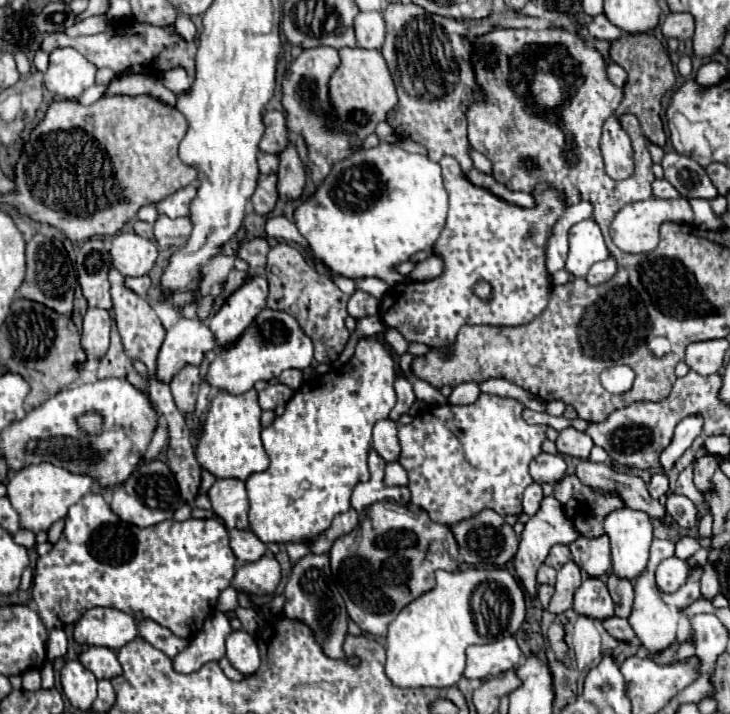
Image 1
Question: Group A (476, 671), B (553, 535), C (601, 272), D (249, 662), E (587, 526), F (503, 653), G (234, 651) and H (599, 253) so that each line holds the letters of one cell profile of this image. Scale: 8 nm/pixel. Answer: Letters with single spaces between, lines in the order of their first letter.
A F
B
C
D G
E
H

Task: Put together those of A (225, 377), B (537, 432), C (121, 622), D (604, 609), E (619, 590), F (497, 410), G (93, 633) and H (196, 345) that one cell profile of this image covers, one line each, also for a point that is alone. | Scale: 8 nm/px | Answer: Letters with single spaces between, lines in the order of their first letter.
A
B F
C G
D
E
H

